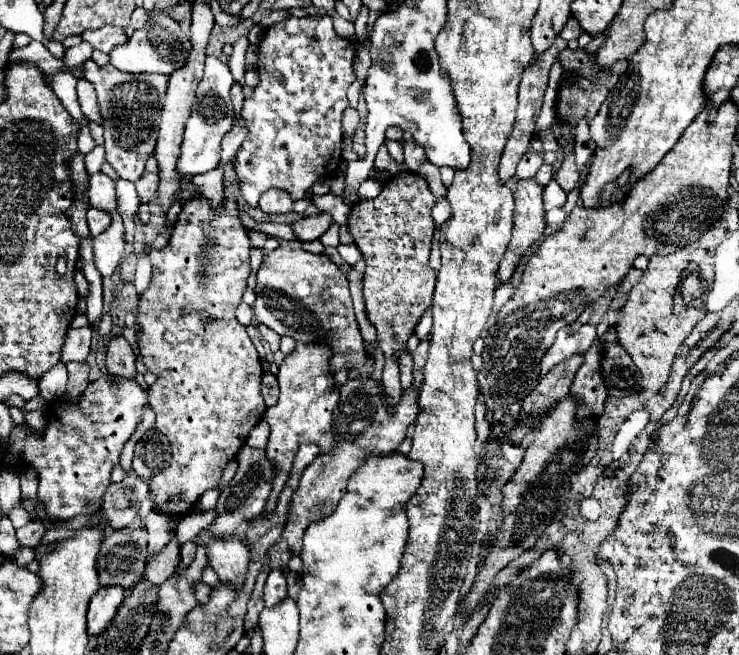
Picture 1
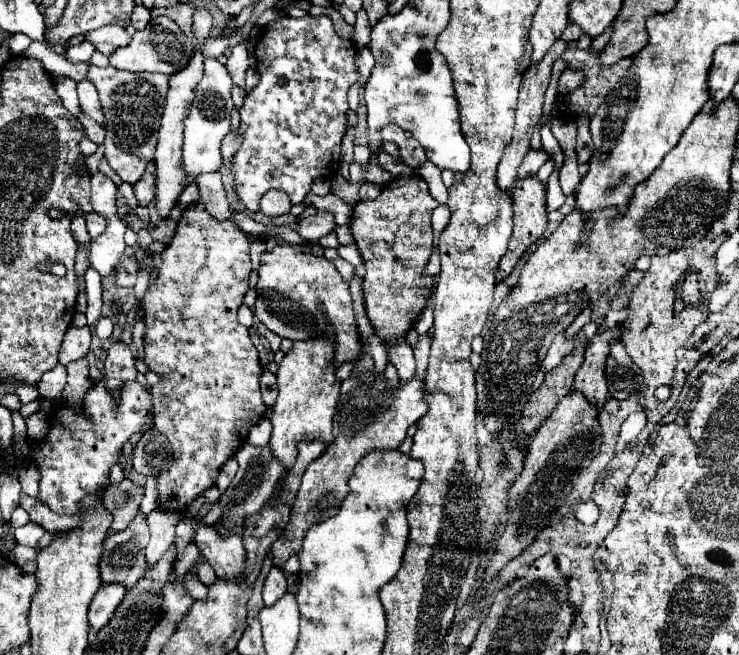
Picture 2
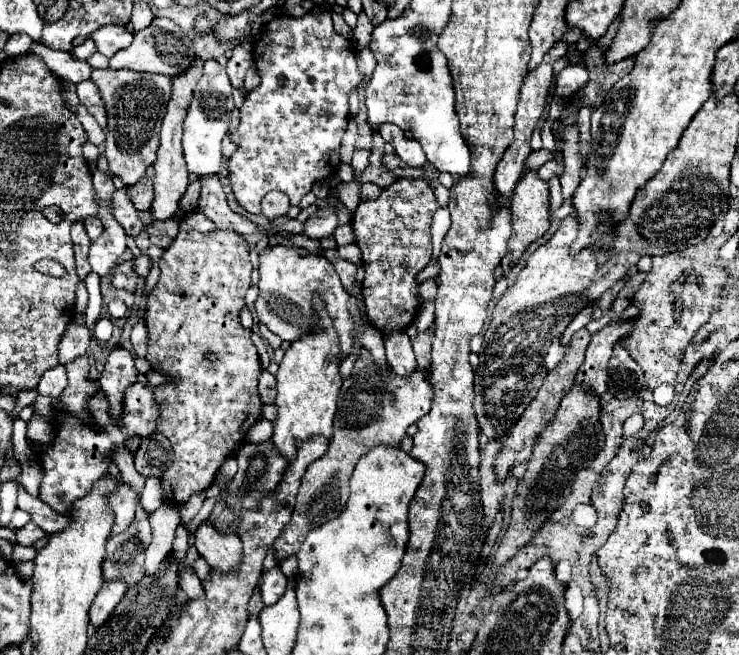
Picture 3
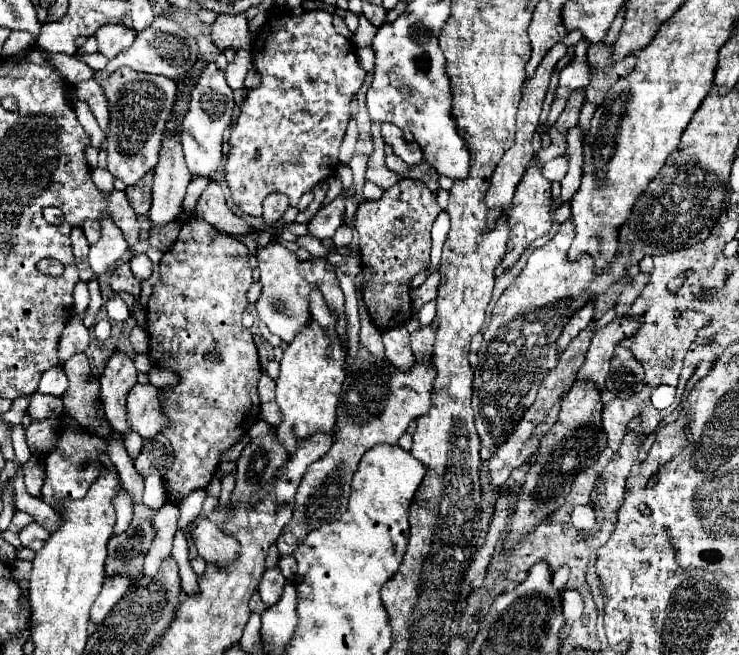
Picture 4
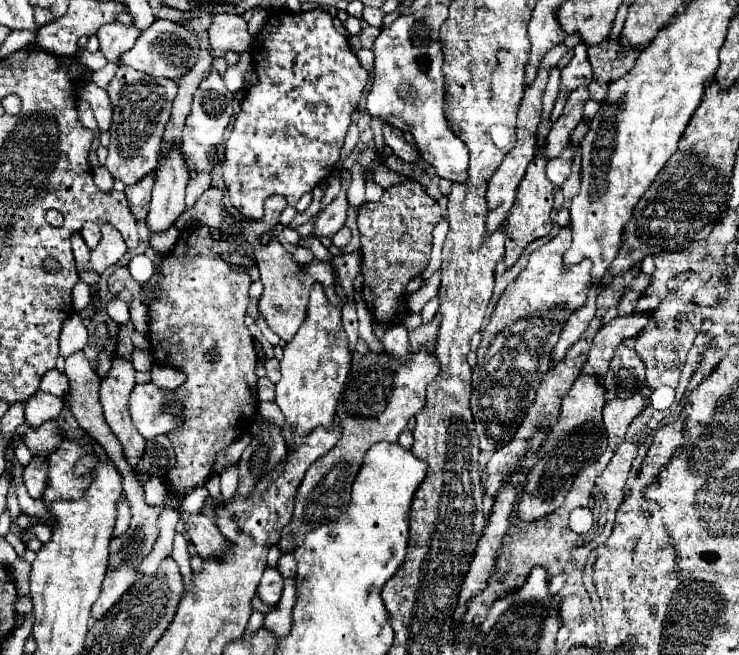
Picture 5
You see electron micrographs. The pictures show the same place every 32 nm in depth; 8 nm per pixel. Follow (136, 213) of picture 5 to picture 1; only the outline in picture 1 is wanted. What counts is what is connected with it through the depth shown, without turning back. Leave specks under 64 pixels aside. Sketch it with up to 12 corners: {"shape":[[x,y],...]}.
{"shape":[[150,156],[136,182],[140,202],[148,204],[158,190],[158,162]]}

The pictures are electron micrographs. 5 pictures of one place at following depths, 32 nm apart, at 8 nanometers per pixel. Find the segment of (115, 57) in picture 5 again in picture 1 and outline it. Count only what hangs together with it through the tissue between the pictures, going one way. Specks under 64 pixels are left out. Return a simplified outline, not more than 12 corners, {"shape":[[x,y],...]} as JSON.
{"shape":[[102,26],[82,38],[104,54],[128,42],[124,28]]}

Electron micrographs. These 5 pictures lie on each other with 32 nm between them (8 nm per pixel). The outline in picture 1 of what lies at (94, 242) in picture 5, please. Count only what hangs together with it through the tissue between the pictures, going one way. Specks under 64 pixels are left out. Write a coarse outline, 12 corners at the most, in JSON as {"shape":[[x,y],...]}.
{"shape":[[88,208],[90,234],[96,238],[108,228],[110,214]]}

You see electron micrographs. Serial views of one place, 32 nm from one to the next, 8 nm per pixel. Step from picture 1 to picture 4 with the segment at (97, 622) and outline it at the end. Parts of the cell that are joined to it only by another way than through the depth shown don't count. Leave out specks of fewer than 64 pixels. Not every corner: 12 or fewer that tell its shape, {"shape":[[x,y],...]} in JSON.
{"shape":[[106,576],[92,604],[92,622],[102,622],[134,580]]}

